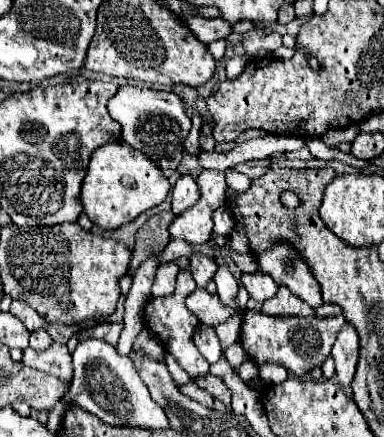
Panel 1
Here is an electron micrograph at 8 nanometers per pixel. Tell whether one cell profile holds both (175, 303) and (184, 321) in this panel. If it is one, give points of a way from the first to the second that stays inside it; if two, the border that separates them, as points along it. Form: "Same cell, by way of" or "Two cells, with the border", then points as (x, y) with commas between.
Same cell, by way of (180, 312)

